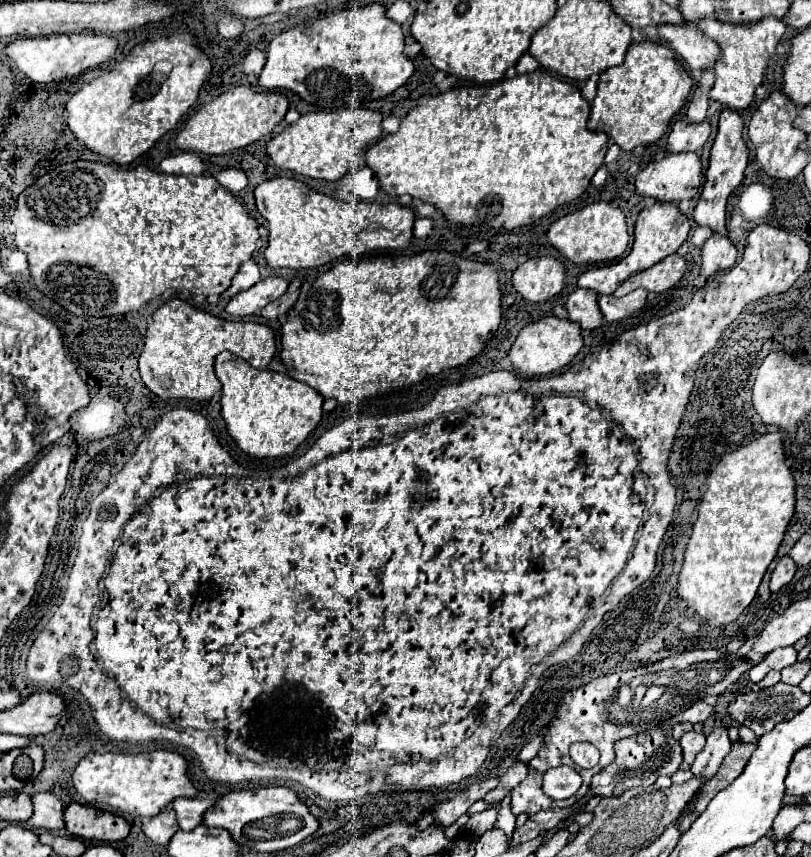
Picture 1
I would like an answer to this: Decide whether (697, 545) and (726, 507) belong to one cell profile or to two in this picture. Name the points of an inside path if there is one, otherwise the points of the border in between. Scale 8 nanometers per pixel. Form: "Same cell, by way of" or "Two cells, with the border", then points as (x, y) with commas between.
Same cell, by way of (704, 509)

